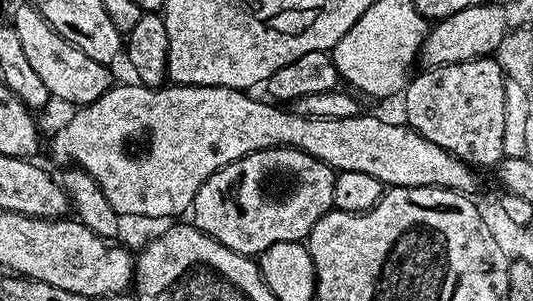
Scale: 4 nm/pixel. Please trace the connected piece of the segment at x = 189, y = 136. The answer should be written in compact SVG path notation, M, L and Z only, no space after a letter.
M141 83L133 84L115 84L91 105L75 108L71 112L74 114L55 131L54 138L50 141L50 153L59 161L59 166L88 171L88 175L92 175L92 179L100 183L104 199L112 203L118 214L181 218L178 216L193 206L200 187L216 171L238 161L244 155L275 149L281 145L304 151L339 173L364 171L364 175L373 175L386 187L439 185L441 189L470 195L478 185L479 174L475 166L465 165L460 159L456 159L456 155L444 151L444 147L436 147L436 143L424 139L424 135L420 135L405 123L397 125L394 121L381 121L378 117L366 117L367 115L348 119L316 119L300 115L269 100L257 101L250 97L254 95L249 92L228 87L173 83L165 87L151 87Z

